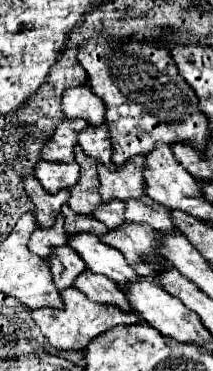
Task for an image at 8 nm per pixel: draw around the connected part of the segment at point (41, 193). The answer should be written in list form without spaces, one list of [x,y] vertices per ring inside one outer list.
[[[23,176],[23,188],[27,192],[27,196],[31,198],[31,202],[35,204],[35,218],[37,224],[41,228],[49,228],[57,214],[61,212],[61,206],[67,202],[69,198],[69,190],[61,190],[57,194],[49,194],[41,188],[39,180],[35,176]]]

